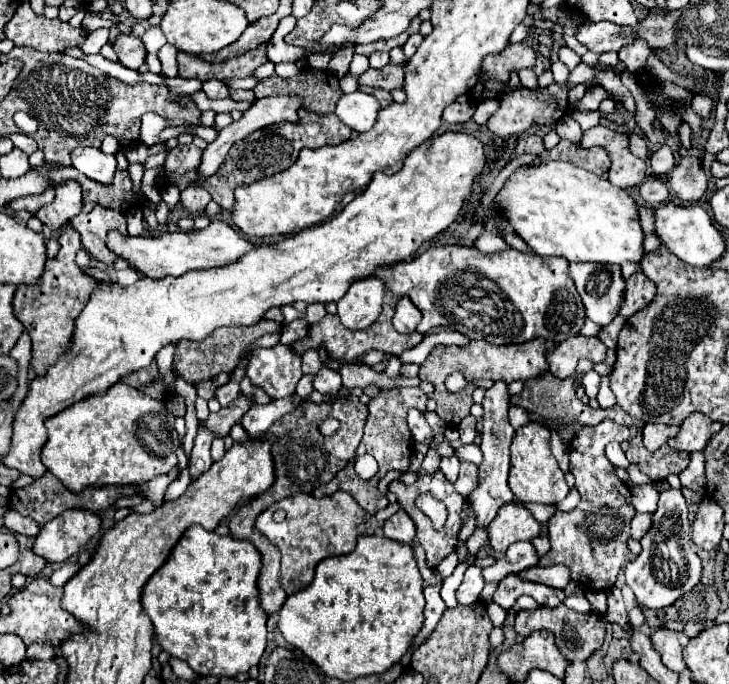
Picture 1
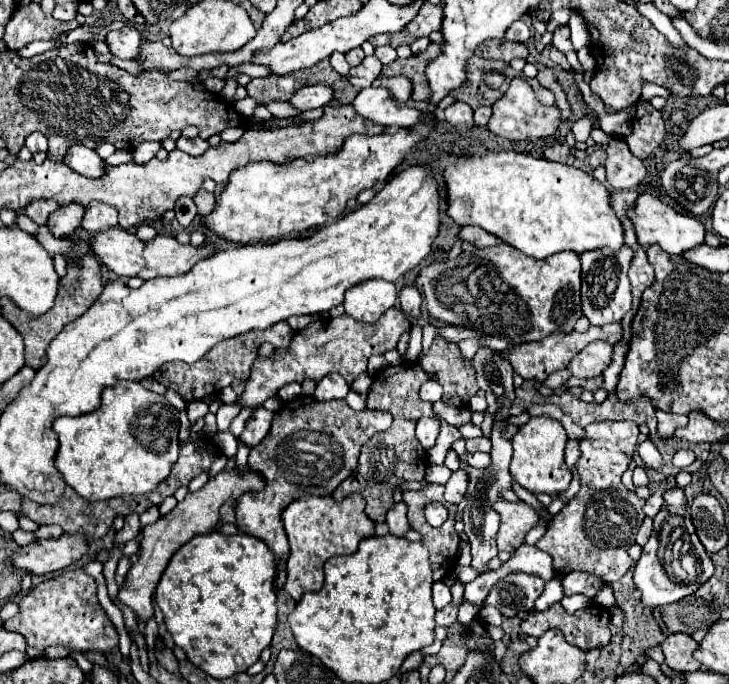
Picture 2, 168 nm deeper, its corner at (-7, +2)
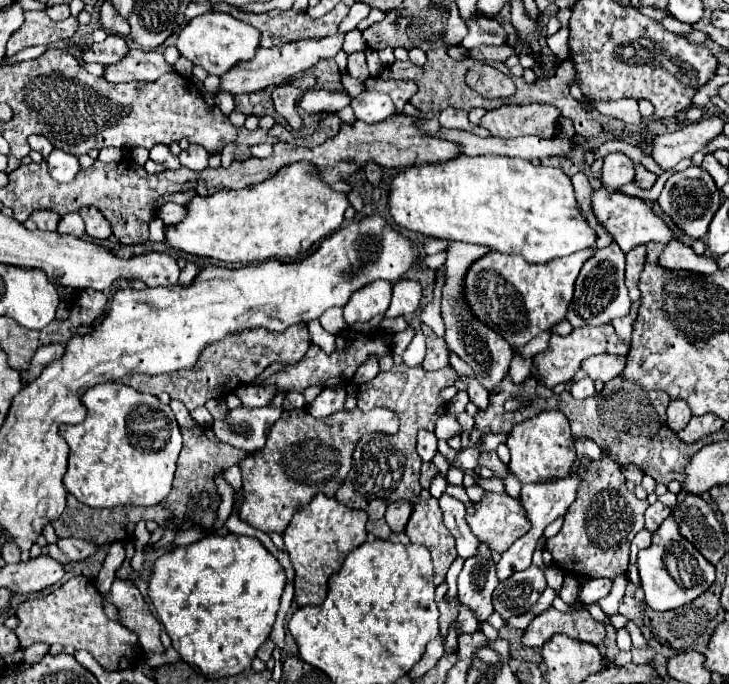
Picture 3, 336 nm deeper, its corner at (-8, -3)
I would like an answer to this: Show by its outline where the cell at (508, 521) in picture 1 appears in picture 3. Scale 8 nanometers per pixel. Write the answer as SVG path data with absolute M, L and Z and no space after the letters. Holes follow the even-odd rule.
M487 492L485 498L475 504L475 514L467 516L465 520L471 526L471 532L499 554L531 528L519 500L491 492Z

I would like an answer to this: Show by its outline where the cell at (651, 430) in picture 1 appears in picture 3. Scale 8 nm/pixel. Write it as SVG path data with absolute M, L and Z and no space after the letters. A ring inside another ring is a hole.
M671 400L669 406L667 406L667 426L673 430L673 432L679 432L683 430L687 424L689 424L689 418L691 418L691 410L689 406L683 402L683 400Z

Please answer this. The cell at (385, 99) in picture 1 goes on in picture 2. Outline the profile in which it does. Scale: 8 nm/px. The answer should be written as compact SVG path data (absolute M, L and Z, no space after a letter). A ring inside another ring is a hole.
M380 75L378 79L374 79L372 85L386 87L394 95L394 99L398 99L402 103L406 103L412 95L412 81L408 77L402 77L402 75L398 75L398 77L382 77Z

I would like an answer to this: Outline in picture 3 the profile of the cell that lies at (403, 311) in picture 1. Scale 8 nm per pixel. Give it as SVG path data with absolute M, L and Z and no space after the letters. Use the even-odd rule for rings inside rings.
M399 280L393 286L393 300L389 310L385 312L387 318L395 316L409 316L419 308L421 300L421 286L415 280Z

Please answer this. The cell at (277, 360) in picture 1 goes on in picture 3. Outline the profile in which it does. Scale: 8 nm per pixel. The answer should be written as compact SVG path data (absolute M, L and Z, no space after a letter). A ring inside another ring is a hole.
M287 392L285 402L283 402L283 410L297 410L297 408L305 408L305 398L301 392Z

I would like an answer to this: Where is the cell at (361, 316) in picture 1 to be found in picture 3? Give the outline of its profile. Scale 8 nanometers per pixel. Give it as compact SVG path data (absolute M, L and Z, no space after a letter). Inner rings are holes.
M371 282L365 290L357 290L351 294L345 304L345 322L347 326L355 322L369 322L373 316L383 316L391 302L391 282Z

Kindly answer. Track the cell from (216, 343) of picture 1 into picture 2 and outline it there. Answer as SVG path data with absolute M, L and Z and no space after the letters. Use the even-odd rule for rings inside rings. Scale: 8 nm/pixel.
M280 321L280 323L272 325L272 329L242 333L240 337L232 337L228 341L222 341L220 345L212 347L200 361L196 361L196 365L184 365L182 361L174 361L174 363L162 365L152 375L152 379L156 379L164 387L176 391L188 403L190 401L200 401L204 395L220 393L224 387L232 385L236 379L244 379L246 381L250 377L250 367L252 367L252 363L254 363L254 359L258 355L260 345L270 343L274 349L288 349L292 337L294 337L294 329L286 321Z

